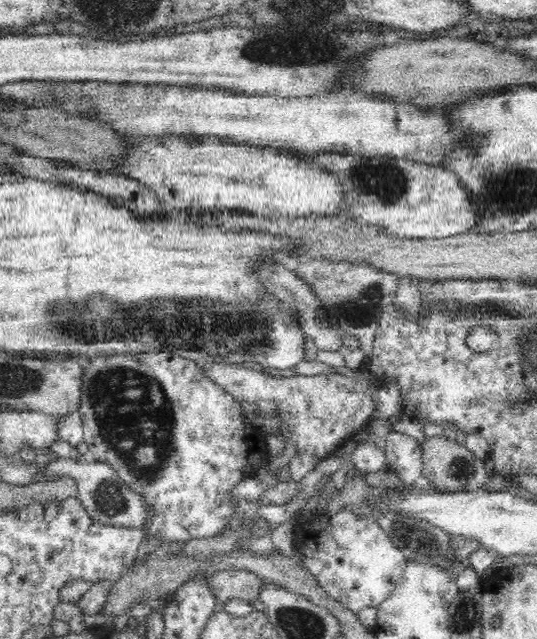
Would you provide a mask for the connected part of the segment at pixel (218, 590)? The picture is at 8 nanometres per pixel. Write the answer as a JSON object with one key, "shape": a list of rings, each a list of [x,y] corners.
{"shape":[[[229,568],[206,577],[206,585],[212,590],[218,606],[229,599],[243,599],[257,605],[264,581],[256,573],[246,569]]]}

